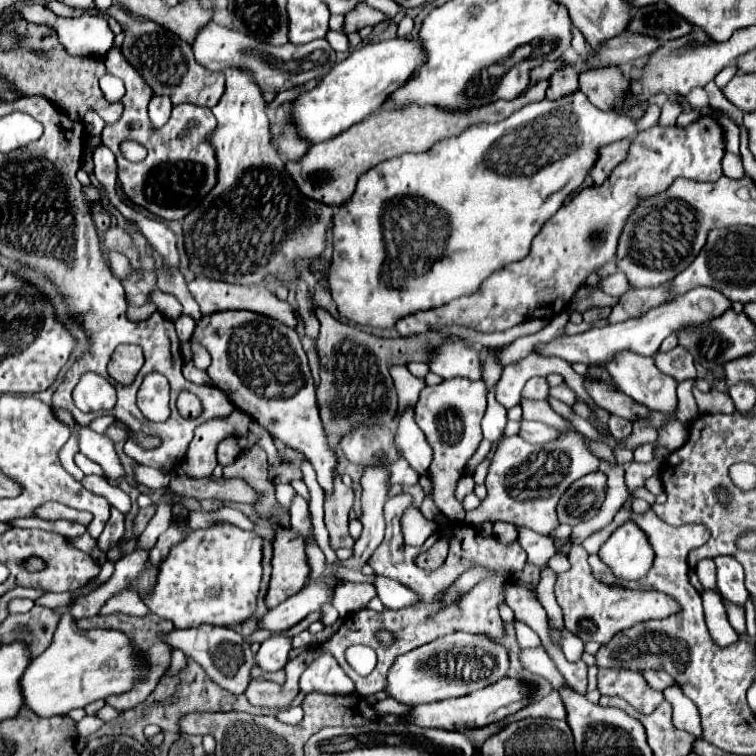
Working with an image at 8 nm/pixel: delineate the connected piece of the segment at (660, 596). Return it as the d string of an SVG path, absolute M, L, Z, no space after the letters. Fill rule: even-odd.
M574 545L568 555L572 567L566 573L558 573L554 588L556 600L564 611L564 627L578 635L584 643L608 643L622 629L628 629L648 619L664 619L674 613L674 601L670 595L660 591L638 591L606 585L592 575L592 569L586 559L586 549L582 545Z

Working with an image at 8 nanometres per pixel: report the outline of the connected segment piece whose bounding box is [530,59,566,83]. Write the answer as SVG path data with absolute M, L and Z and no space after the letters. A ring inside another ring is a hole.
M558 59L558 61L554 61L554 63L544 63L544 65L540 65L540 67L536 67L532 73L530 73L530 77L532 77L532 83L536 83L536 81L540 81L540 79L548 79L550 75L552 75L552 71L556 71L558 67L562 67L562 65L566 65L566 61L564 59Z

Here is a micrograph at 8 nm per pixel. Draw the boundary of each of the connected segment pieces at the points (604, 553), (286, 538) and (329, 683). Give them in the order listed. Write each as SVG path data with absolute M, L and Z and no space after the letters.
M630 521L620 525L606 539L598 555L616 577L634 581L642 579L654 561L654 551L646 539L646 533Z
M276 525L274 559L272 559L272 579L266 595L266 605L270 609L296 595L310 579L310 567L306 557L304 539L290 527Z
M322 653L300 677L300 691L322 691L322 693L352 693L354 683L348 679L348 675L342 671L342 667L336 663L336 659L330 653Z

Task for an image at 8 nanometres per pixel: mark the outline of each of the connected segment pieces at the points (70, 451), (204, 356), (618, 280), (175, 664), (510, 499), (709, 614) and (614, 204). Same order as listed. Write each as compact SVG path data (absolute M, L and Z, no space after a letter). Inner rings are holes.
M73 431L68 441L61 448L59 452L59 459L64 469L66 469L66 471L70 473L76 480L81 481L84 477L84 474L74 462L74 457L79 452L78 443L74 443L75 435L77 435L77 433L76 431Z
M194 336L190 339L190 344L193 349L193 363L195 367L198 367L202 370L207 370L211 363L211 357L209 353L204 349L198 341L194 338Z
M608 275L604 279L600 279L598 283L598 289L608 293L608 295L624 295L626 291L630 291L630 285L628 285L628 279L624 275Z
M174 651L172 653L172 661L170 661L170 667L166 669L166 673L164 675L178 675L180 671L184 671L186 669L186 661L188 661L188 657L182 653L182 651Z
M524 401L524 405L528 405L526 413L538 413L540 421L544 419L552 427L556 427L560 431L560 437L552 439L550 443L538 443L538 445L526 443L518 435L502 441L494 455L494 461L490 465L488 477L486 477L488 495L486 495L486 499L482 499L478 509L466 513L466 523L480 525L484 521L508 521L508 523L514 523L516 527L528 527L536 533L548 535L552 529L558 527L556 503L562 497L562 493L576 479L596 471L600 467L600 459L594 457L586 449L582 435L578 431L570 429L570 425L564 421L564 417L560 417L548 405L548 401L530 401L530 403Z
M716 589L712 591L704 591L702 593L702 601L704 601L704 615L706 615L706 625L708 631L712 635L712 639L724 647L732 645L734 641L738 641L738 633L732 629L732 625L728 623L726 617L726 607L722 603L722 597Z
M700 117L686 129L654 125L642 131L632 141L630 157L622 161L600 187L582 189L544 223L542 231L532 241L530 253L522 261L510 263L492 273L474 295L454 299L430 311L406 315L398 319L394 329L402 337L426 333L434 325L464 325L482 333L494 333L506 331L526 319L548 319L558 315L584 285L584 279L606 261L614 259L618 235L640 197L664 191L678 177L716 181L722 175L724 147L724 131L712 117Z

